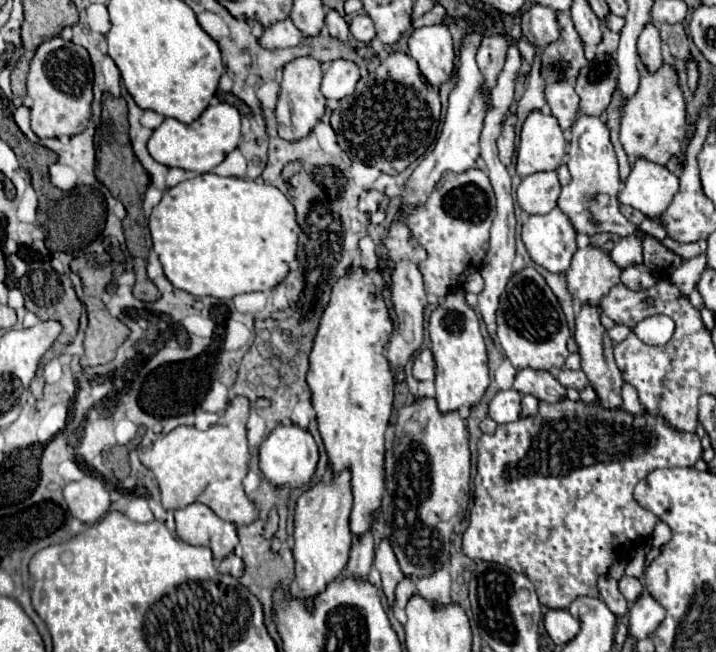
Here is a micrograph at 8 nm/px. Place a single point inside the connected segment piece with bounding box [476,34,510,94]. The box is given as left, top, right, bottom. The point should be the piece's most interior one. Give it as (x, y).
(491, 57)

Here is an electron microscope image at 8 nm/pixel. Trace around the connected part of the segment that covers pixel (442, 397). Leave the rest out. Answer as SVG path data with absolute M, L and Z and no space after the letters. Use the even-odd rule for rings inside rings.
M452 290L438 304L438 308L430 316L430 340L432 354L436 360L436 402L442 414L454 412L462 406L480 404L488 384L488 354L486 344L480 332L478 316L474 308L464 302L464 290Z

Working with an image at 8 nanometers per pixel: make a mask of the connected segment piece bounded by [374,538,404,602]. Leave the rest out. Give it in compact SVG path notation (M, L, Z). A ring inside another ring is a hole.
M386 538L380 540L378 548L376 548L376 556L374 556L374 568L380 572L382 576L382 588L384 594L388 598L388 602L394 602L394 590L398 586L398 582L404 578L398 560L390 548L390 542Z

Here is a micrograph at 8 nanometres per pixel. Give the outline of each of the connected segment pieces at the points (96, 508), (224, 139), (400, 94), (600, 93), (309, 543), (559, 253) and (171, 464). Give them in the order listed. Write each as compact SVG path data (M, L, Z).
M84 476L78 482L70 482L64 488L64 500L74 518L84 524L94 524L110 508L110 494L104 488L102 480Z
M220 102L216 106L208 106L204 114L192 124L166 118L152 132L148 140L148 152L156 162L164 166L170 166L170 168L176 166L182 170L204 174L204 172L210 172L214 166L218 166L238 146L238 140L240 140L240 112L234 106Z
M402 52L388 54L372 72L360 78L356 92L344 96L330 118L338 144L352 162L364 162L390 176L400 174L426 152L436 140L438 122L438 92L426 82L416 60Z
M598 54L586 64L576 78L576 94L580 96L580 112L586 116L602 116L610 104L616 86L618 66L608 54Z
M350 470L332 474L328 482L316 482L312 488L304 490L296 502L294 514L294 560L296 560L296 584L300 588L298 596L316 596L324 584L330 584L346 568L352 532L350 532L350 512L352 512L352 486Z
M554 208L544 216L530 216L528 222L522 226L522 242L532 262L554 274L566 274L576 252L576 232L564 212L560 212L560 208Z
M236 396L230 400L218 424L210 426L208 430L202 432L194 426L180 426L156 440L150 448L140 448L140 462L154 472L162 492L162 506L166 510L178 510L192 502L202 502L210 506L222 520L230 520L236 526L250 524L258 518L258 510L246 498L242 488L242 480L250 464L246 440L248 414L248 398Z

